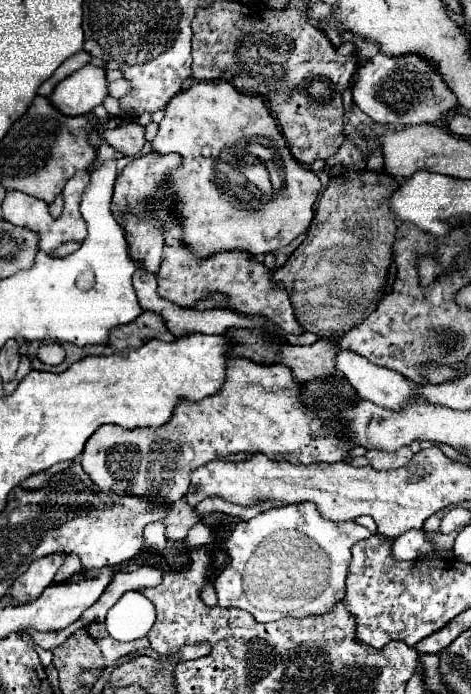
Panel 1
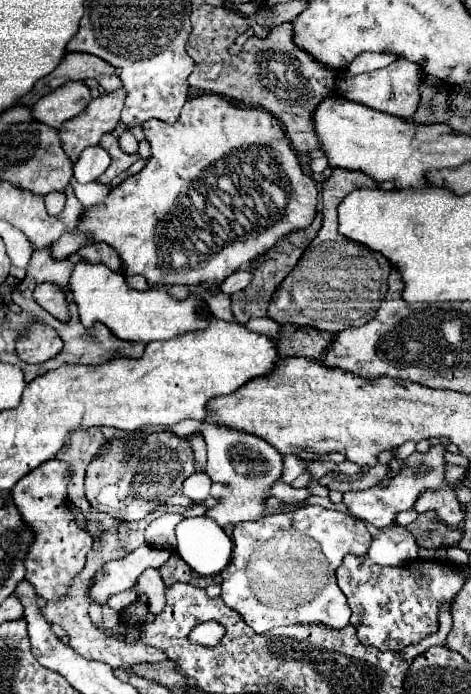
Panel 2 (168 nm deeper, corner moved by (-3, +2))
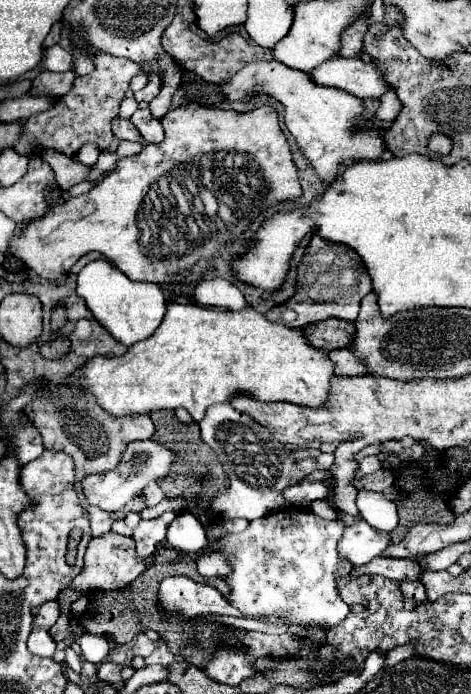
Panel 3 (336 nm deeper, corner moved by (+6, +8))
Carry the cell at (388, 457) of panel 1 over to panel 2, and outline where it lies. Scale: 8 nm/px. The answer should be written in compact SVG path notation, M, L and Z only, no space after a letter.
M376 464L374 468L370 468L364 476L360 476L358 480L346 480L346 482L340 482L340 480L334 480L330 482L330 490L340 490L340 492L348 492L348 490L366 490L366 488L372 488L376 486L384 476L388 474L388 468L382 466L382 464Z

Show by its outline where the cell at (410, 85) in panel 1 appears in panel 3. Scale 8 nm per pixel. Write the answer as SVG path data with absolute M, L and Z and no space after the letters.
M337 56L335 60L327 60L309 72L311 80L317 80L323 86L345 90L361 100L379 100L391 86L385 82L383 72L373 62L365 62L359 56L343 58Z

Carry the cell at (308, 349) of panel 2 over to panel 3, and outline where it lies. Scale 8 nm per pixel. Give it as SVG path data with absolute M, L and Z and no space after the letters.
M327 318L309 324L307 328L303 328L303 334L307 342L311 342L311 346L317 350L337 350L349 346L353 336L353 324L339 318Z

